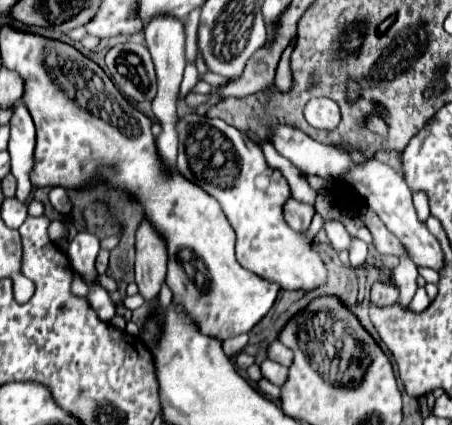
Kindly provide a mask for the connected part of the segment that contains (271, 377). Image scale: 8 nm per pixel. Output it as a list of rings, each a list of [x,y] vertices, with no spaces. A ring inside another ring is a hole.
[[[265,360],[265,362],[261,364],[261,372],[263,372],[263,376],[265,376],[269,382],[273,382],[273,384],[277,384],[277,386],[285,384],[285,378],[287,378],[287,368],[285,368],[285,366],[281,366],[281,364],[273,362],[273,360]]]

